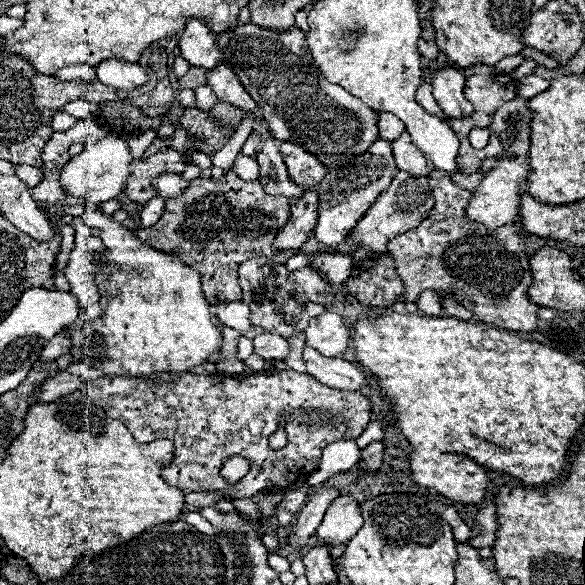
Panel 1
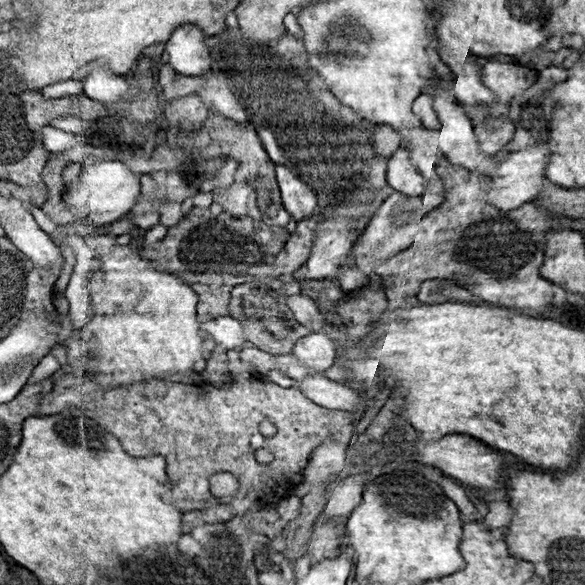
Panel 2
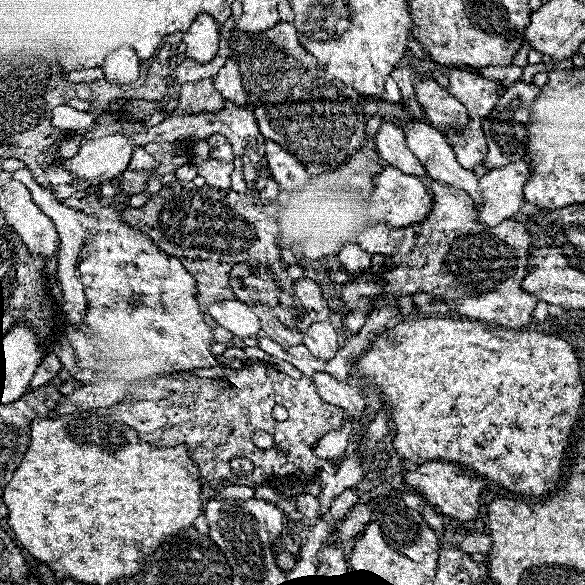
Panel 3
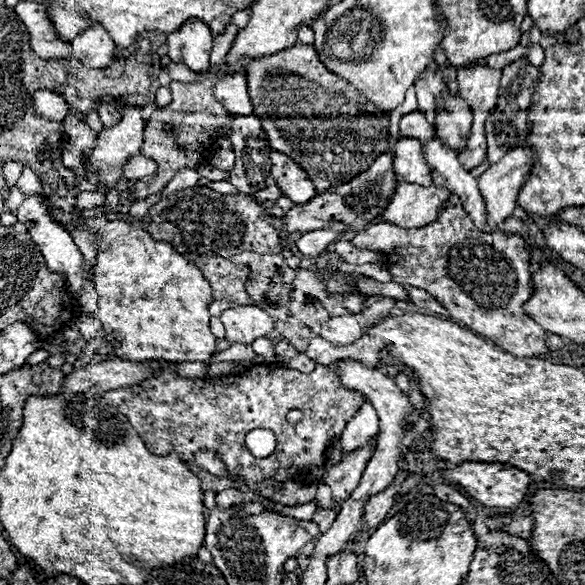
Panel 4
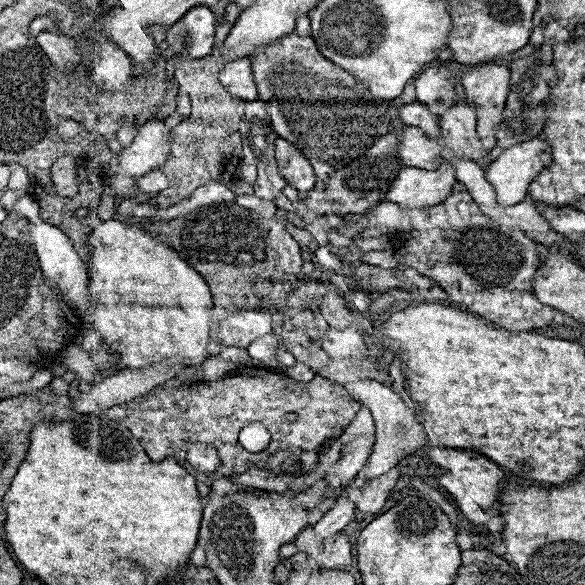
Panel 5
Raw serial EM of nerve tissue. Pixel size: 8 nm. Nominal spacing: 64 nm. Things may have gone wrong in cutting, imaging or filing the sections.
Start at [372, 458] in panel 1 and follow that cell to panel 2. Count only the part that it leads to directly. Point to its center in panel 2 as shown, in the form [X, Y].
[383, 419]

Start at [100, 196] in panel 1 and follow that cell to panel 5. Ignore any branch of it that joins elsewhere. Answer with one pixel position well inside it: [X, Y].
[151, 149]

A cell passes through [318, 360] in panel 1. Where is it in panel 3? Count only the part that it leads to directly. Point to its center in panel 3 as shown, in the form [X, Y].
[344, 396]

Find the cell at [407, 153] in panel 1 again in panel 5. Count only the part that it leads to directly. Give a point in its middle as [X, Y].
[419, 151]

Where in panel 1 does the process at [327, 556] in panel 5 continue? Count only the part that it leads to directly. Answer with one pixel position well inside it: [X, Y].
[320, 568]

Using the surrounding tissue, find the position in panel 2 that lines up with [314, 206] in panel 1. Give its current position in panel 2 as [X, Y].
[307, 235]

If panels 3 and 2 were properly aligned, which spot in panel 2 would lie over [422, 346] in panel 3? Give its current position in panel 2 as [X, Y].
[441, 328]

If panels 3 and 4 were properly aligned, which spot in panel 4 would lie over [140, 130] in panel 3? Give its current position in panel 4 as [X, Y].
[132, 128]

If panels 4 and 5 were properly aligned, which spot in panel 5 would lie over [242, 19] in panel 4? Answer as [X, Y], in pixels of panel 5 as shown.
[243, 1]

